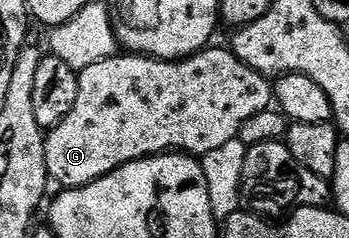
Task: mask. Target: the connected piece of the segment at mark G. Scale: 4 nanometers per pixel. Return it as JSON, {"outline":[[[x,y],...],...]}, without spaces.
{"outline":[[[208,46],[206,49],[198,51],[195,55],[190,55],[187,59],[178,61],[168,61],[166,59],[153,59],[149,55],[136,55],[134,53],[116,53],[108,59],[97,61],[93,65],[89,65],[85,70],[79,72],[79,88],[77,89],[77,101],[73,105],[73,109],[69,113],[69,117],[65,117],[65,121],[61,121],[61,125],[50,128],[46,132],[43,144],[45,145],[45,165],[47,166],[47,174],[52,180],[55,179],[63,189],[73,187],[84,187],[93,181],[97,181],[101,177],[105,177],[109,173],[116,171],[121,165],[132,163],[138,159],[147,159],[151,155],[165,155],[171,152],[186,153],[196,157],[202,157],[213,153],[213,149],[225,145],[225,141],[233,141],[239,138],[239,130],[241,125],[245,125],[245,121],[249,121],[249,117],[253,117],[256,113],[268,110],[273,103],[273,83],[267,76],[257,73],[249,65],[245,65],[234,51],[226,46],[215,47]]]}

